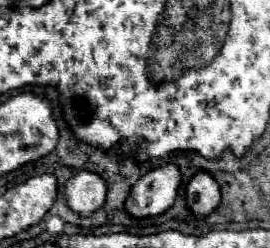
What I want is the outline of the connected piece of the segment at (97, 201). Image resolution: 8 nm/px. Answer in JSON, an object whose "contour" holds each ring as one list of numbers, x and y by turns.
{"contour":[[81,170,67,180,65,196,71,210,81,216,91,216,97,208,103,206,107,198,107,182,97,172]]}

